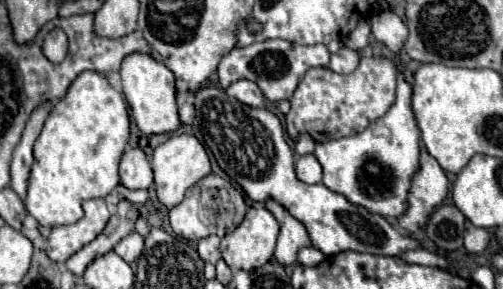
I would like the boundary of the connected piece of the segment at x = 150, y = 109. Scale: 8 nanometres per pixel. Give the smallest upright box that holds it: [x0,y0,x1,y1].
[122,53,182,133]

